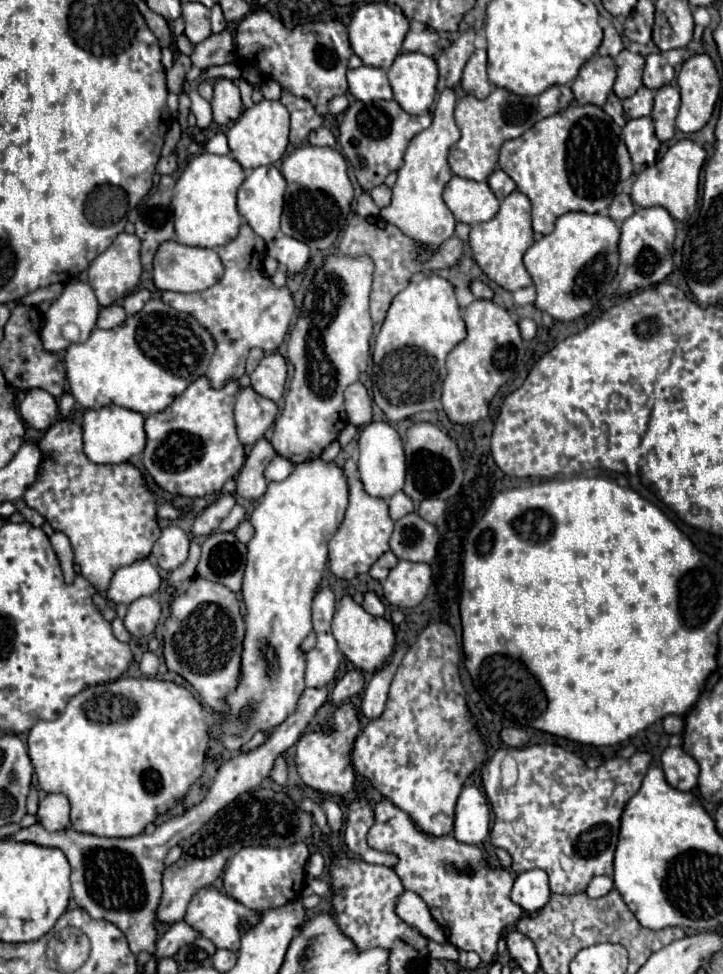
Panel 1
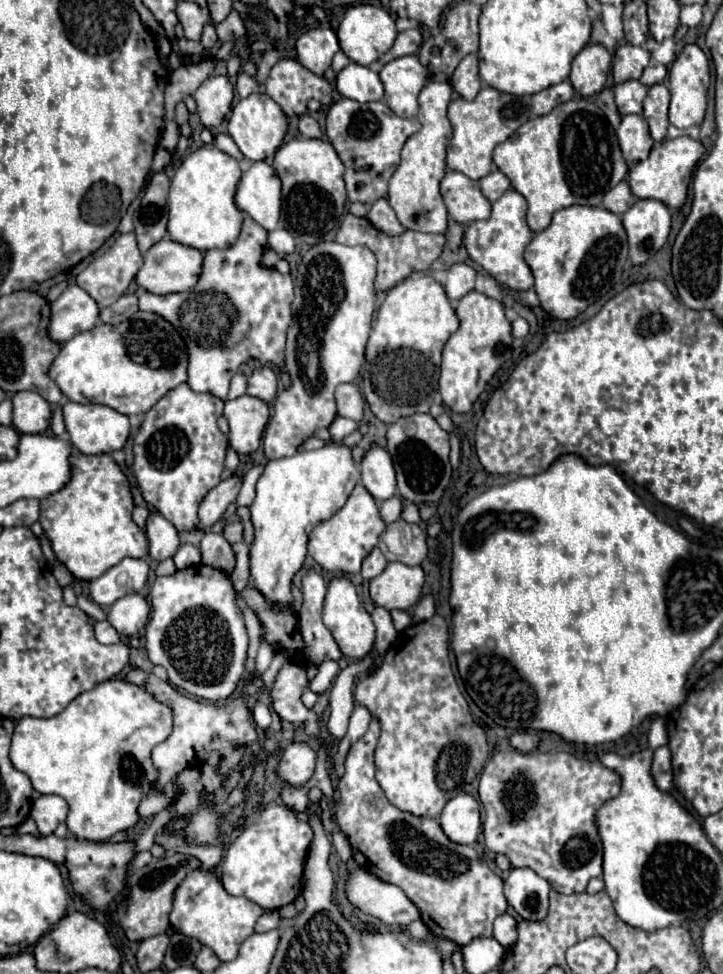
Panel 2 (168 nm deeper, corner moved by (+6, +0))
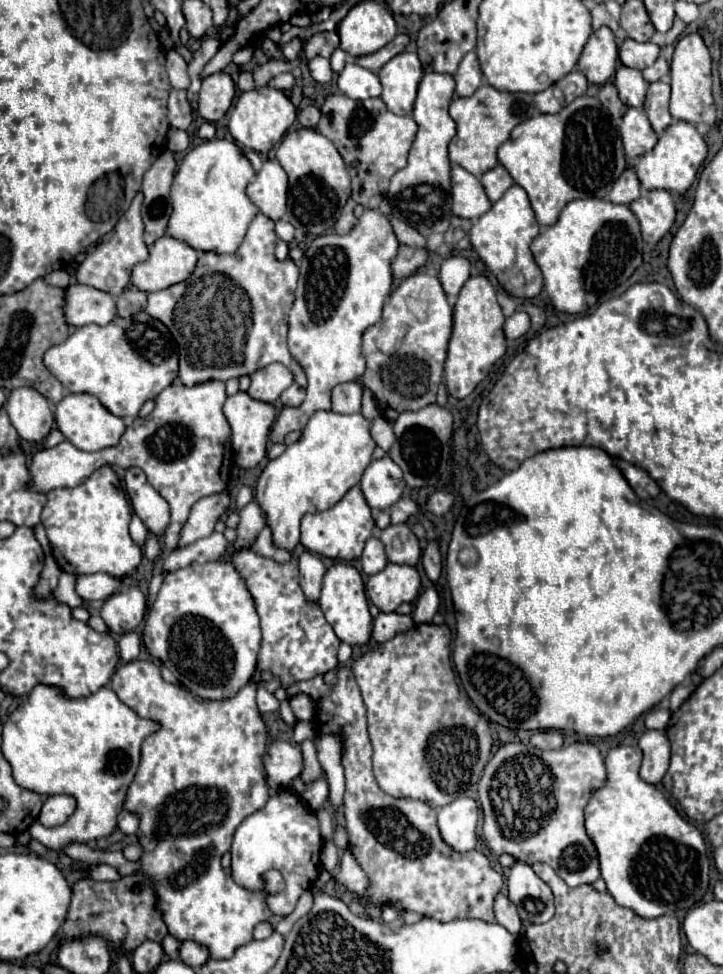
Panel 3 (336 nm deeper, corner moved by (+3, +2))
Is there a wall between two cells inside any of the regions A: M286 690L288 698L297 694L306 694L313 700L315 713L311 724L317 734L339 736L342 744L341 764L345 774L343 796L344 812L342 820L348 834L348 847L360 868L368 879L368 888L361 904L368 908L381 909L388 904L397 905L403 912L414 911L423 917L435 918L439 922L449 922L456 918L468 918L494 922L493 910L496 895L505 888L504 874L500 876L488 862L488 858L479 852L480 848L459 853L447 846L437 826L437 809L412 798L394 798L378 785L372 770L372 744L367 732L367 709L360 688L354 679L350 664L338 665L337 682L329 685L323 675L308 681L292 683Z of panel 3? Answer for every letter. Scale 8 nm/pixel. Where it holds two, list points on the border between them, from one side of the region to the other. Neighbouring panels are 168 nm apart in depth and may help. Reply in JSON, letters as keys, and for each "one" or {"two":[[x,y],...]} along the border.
{"A":"one"}

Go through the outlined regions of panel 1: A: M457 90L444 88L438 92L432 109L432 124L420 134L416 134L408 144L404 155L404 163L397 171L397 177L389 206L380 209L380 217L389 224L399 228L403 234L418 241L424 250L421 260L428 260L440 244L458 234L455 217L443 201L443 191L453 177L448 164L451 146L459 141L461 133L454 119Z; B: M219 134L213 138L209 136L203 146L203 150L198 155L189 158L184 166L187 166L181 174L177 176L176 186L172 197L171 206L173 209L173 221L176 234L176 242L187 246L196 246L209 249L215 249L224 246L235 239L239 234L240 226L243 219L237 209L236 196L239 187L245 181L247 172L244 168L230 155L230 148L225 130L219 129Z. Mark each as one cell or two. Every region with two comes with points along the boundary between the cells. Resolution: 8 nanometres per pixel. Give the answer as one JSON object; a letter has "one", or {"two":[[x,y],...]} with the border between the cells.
{"A":"one","B":{"two":[[203,150],[216,153],[229,155]]}}

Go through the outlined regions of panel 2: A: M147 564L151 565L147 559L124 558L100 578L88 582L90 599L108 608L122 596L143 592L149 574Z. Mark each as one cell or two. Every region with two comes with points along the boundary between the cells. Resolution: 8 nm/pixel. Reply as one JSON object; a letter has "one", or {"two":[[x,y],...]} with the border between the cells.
{"A":"one"}

